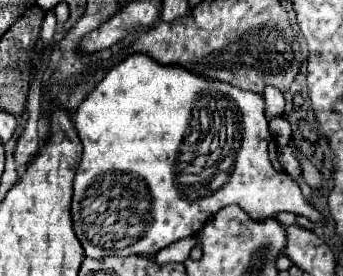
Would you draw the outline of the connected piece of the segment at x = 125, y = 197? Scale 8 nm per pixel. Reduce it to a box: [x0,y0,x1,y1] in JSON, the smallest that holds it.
[71,55,325,257]

